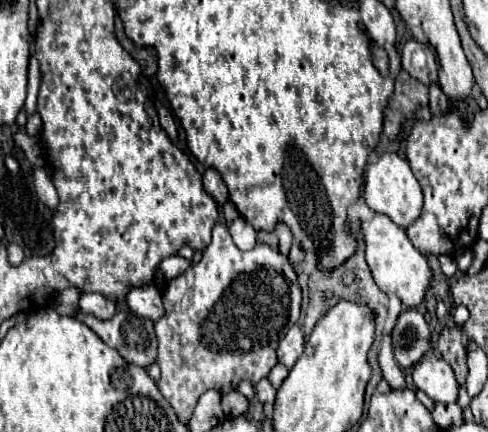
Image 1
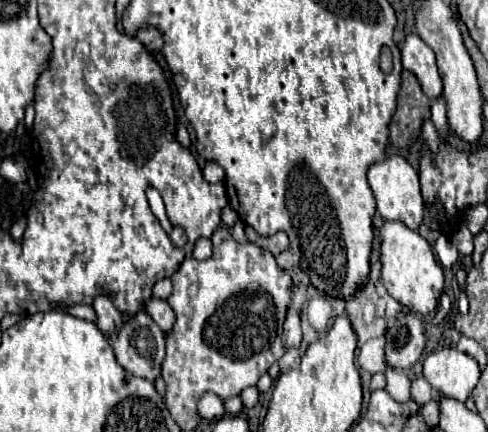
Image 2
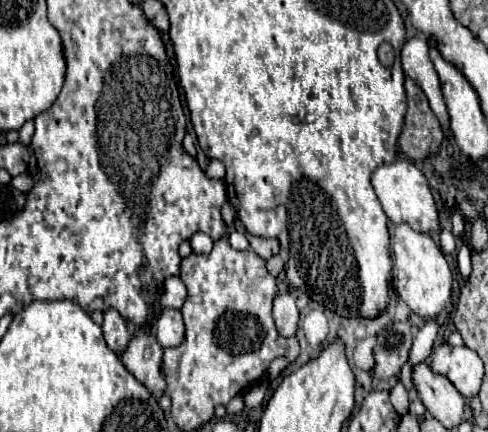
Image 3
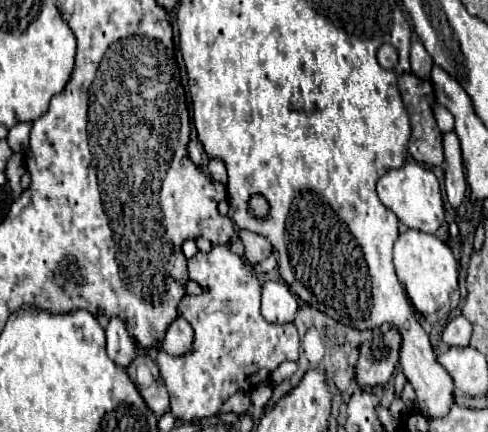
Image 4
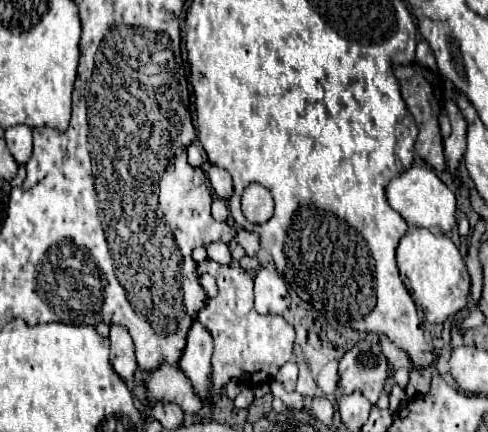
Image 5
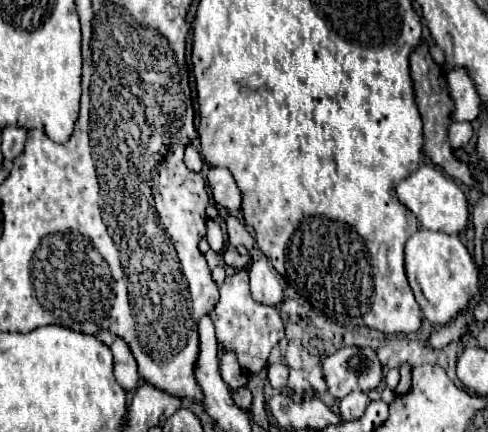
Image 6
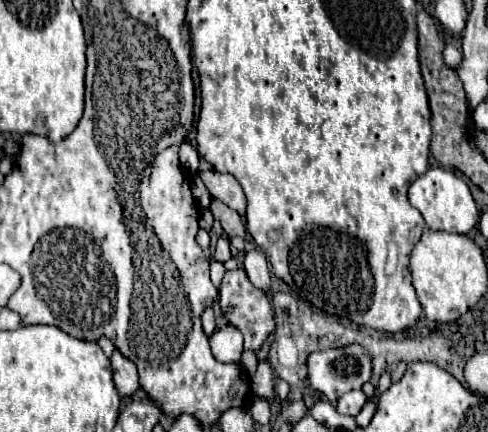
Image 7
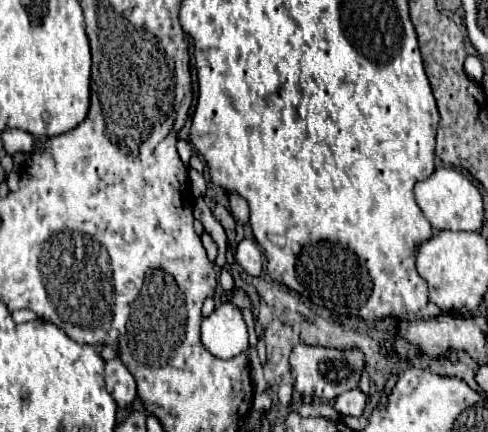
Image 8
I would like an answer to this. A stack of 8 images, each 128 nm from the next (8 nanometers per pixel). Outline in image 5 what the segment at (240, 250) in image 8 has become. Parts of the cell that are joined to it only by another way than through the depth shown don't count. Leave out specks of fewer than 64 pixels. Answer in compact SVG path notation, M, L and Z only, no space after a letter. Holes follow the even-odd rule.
M264 266L258 268L254 278L254 308L260 314L284 314L290 304L290 294L286 288L286 280L276 268Z

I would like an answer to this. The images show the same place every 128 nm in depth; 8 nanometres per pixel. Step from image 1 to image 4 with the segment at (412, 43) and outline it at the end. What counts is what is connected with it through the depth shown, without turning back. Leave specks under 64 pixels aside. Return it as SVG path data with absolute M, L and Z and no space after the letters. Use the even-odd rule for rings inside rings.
M416 40L412 44L412 50L410 50L410 64L412 64L412 72L416 72L416 76L424 76L424 78L430 78L430 68L432 68L432 58L430 54L426 52L426 48L422 46L420 40ZM434 108L434 116L436 116L436 122L438 122L442 134L454 130L454 116L446 108Z

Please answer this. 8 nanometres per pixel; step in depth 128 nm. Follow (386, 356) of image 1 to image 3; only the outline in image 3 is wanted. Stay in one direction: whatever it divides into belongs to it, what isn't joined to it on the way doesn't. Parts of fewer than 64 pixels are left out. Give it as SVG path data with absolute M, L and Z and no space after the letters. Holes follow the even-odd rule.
M398 382L392 390L390 390L390 402L394 406L394 410L402 416L408 412L408 392L406 388L402 386L402 382Z

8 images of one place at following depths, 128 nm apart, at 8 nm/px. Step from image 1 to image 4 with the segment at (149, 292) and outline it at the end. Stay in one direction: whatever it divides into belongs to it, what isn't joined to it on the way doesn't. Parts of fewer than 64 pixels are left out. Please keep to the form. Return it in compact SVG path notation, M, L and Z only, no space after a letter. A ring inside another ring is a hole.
M178 316L162 342L162 350L166 350L172 356L184 356L188 352L192 352L192 342L194 342L194 328L188 324L188 320L184 320L182 316Z

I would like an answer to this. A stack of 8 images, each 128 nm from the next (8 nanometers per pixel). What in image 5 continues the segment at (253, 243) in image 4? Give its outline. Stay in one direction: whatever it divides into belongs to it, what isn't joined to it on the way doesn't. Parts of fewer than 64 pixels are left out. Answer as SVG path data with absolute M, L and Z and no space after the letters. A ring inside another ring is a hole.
M240 228L240 230L236 232L236 242L246 250L248 256L256 256L258 250L260 250L260 240L258 240L258 236L252 234L252 232L248 232L248 230L244 230L244 228Z

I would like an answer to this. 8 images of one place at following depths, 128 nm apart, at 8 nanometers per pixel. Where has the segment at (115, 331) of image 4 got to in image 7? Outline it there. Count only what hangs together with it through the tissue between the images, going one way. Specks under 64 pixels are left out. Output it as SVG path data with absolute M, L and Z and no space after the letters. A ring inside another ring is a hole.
M114 350L110 362L112 362L112 370L114 370L114 376L112 376L114 388L118 390L118 394L122 398L132 396L140 388L136 366L128 358L124 358L118 350Z

